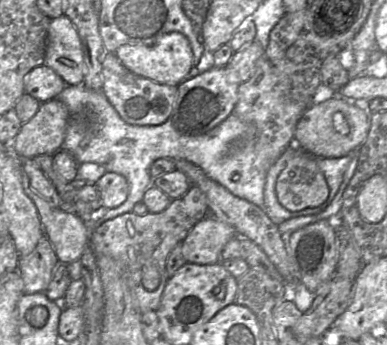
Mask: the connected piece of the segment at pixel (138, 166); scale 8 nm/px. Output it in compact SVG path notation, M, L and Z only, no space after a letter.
M84 83L67 84L56 99L62 101L68 107L70 113L61 149L69 152L79 164L96 163L103 166L106 172L114 172L124 176L129 185L129 193L123 204L116 208L95 212L97 215L93 219L93 228L119 215L132 212L133 207L142 202L145 191L152 183L150 167L157 159L161 158L174 161L185 159L192 162L201 168L210 179L223 186L232 195L248 201L264 211L264 187L269 170L260 166L260 160L256 156L256 127L251 123L242 121L235 114L231 113L220 124L204 134L185 135L176 129L171 116L160 125L131 125L126 123L102 90L87 88Z

